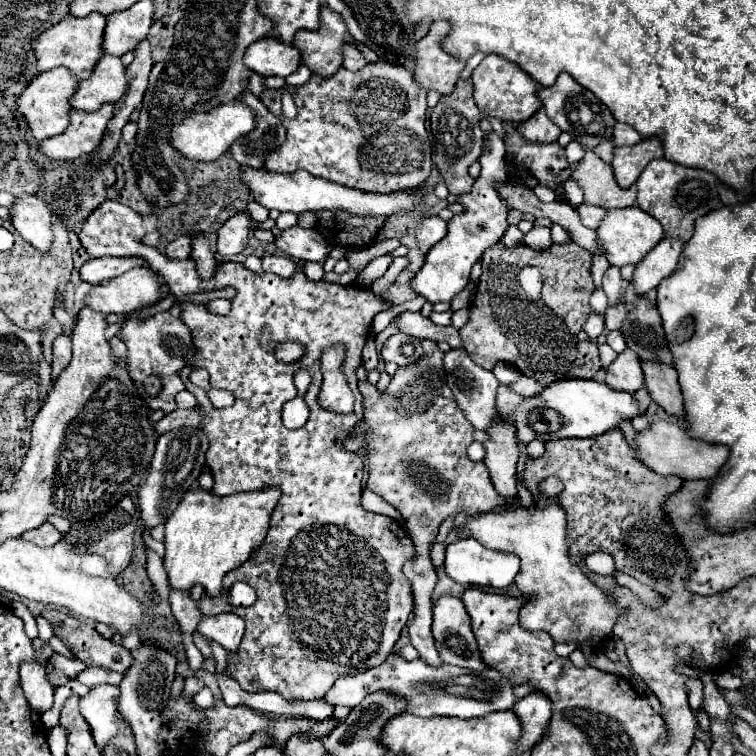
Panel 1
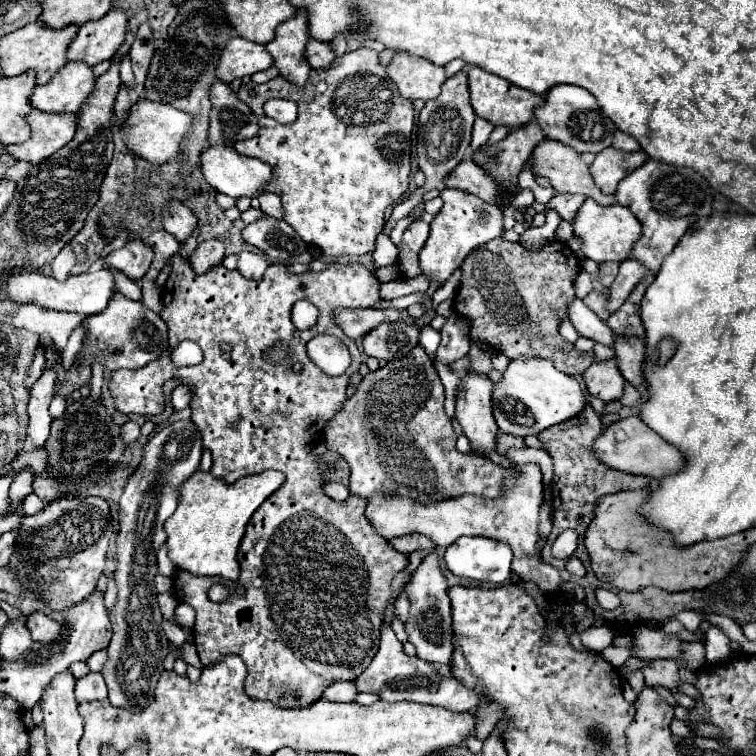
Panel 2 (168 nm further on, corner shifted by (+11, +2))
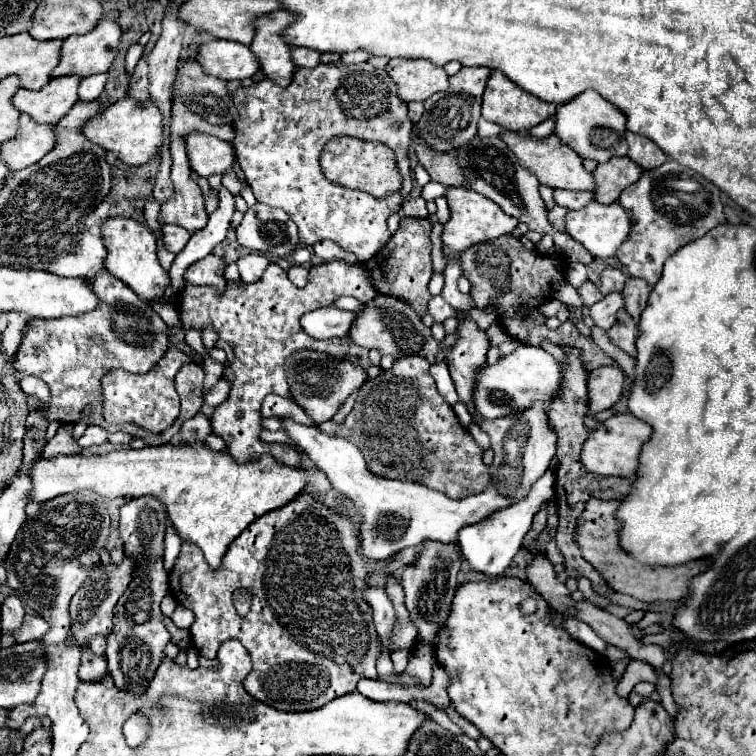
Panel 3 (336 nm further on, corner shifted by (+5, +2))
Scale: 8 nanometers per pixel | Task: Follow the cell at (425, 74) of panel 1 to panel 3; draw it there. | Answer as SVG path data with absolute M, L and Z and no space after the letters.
M392 58L386 66L386 72L398 86L398 96L404 102L422 102L436 92L448 90L446 70L434 66L430 60Z

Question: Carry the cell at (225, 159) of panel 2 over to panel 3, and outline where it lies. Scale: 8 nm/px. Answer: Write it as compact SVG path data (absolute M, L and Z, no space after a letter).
M190 134L186 148L190 150L190 166L194 166L194 172L204 178L214 174L222 176L226 170L234 168L236 154L230 142L222 142L206 134Z

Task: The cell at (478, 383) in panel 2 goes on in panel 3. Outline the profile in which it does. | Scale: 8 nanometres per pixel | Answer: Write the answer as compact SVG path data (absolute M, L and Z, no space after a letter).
M462 322L458 326L458 344L446 350L446 364L450 368L452 380L456 384L456 392L460 402L468 408L474 416L474 422L482 422L476 406L474 406L474 388L476 388L476 374L486 364L488 352L488 338L482 330L476 330L474 322Z

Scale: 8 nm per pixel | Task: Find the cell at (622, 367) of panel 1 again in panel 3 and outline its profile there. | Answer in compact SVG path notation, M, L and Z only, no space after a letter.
M600 366L588 374L590 414L612 408L624 390L624 372L618 366Z

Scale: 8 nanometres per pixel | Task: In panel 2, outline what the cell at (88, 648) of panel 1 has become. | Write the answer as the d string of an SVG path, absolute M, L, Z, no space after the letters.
M34 612L28 616L26 626L36 642L52 642L60 636L60 622L54 622L50 616L42 612Z

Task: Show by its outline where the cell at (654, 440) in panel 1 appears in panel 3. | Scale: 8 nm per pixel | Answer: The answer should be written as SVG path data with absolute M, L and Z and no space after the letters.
M614 414L612 418L604 420L600 428L592 430L584 450L582 450L582 464L586 470L598 476L620 476L620 478L636 478L640 466L640 454L644 444L652 438L652 428L638 420L632 414Z

